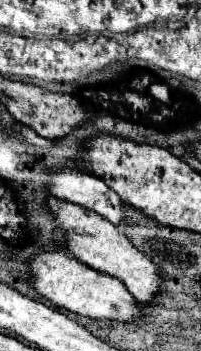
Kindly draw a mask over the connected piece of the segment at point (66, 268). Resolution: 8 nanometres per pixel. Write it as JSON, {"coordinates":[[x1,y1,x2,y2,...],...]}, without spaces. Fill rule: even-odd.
{"coordinates":[[45,252,45,254,37,254,31,262,31,286,49,302,93,318,93,320,117,320,117,322,125,322,125,324,137,324,143,316,143,310,139,306,139,302,127,292,127,288,123,286,121,280,97,272,89,266,85,266,83,262,71,258,65,252]]}

